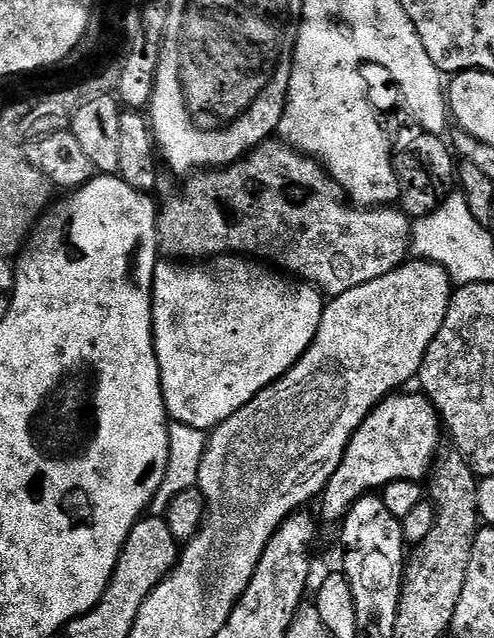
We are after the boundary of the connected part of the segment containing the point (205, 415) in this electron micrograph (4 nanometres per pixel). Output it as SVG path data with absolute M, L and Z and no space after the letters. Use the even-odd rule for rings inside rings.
M221 258L214 264L217 264L214 268L197 268L201 266L190 266L185 262L157 262L153 265L153 350L155 359L159 362L163 406L176 423L202 430L212 430L227 418L231 418L231 414L247 406L247 402L254 400L268 384L276 384L284 372L291 370L291 366L311 346L326 306L322 293L312 284L294 282L260 263L246 262L241 258Z

